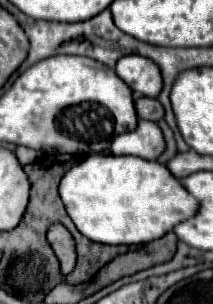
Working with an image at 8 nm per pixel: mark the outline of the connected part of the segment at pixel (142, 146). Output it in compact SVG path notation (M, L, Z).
M140 121L138 127L130 133L124 133L114 139L114 155L136 155L142 159L158 159L166 149L166 141L158 123Z

